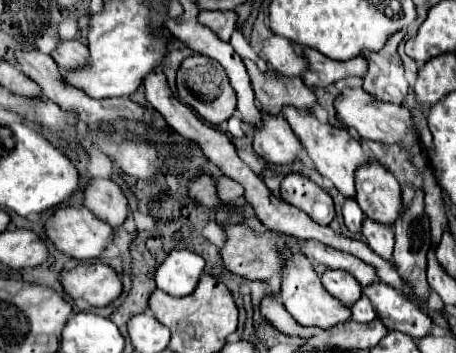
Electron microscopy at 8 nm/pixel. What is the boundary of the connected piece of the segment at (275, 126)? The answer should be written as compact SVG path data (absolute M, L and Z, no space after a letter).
M263 115L263 125L253 131L253 149L269 163L291 165L299 159L301 147L301 141L281 115Z

